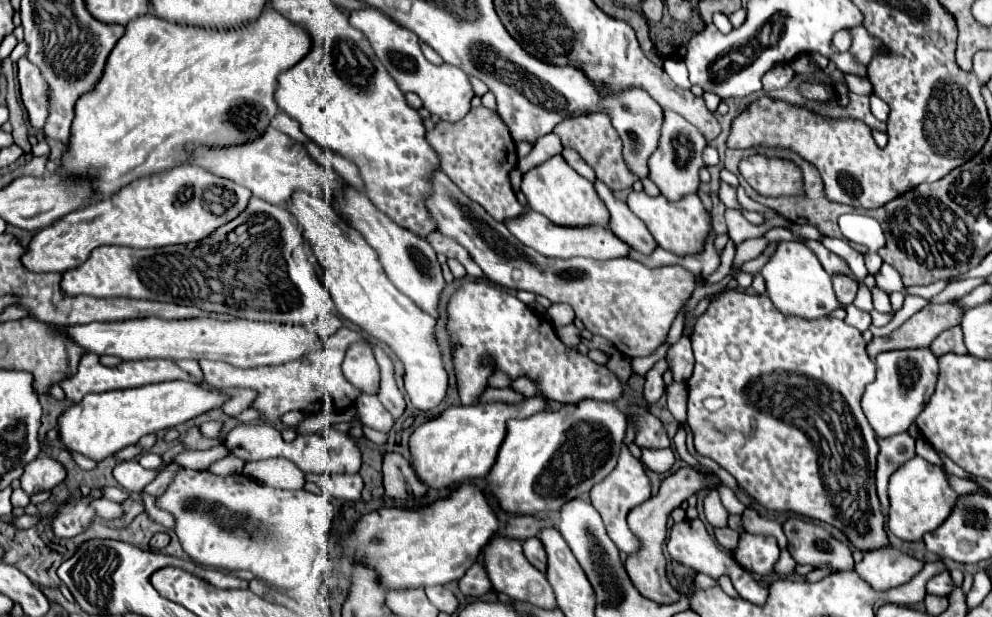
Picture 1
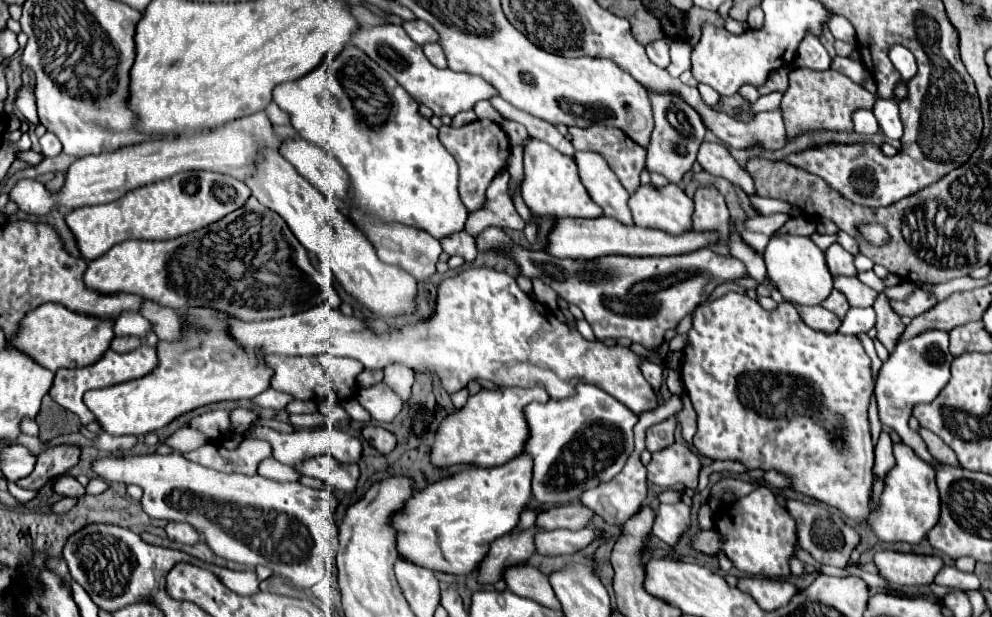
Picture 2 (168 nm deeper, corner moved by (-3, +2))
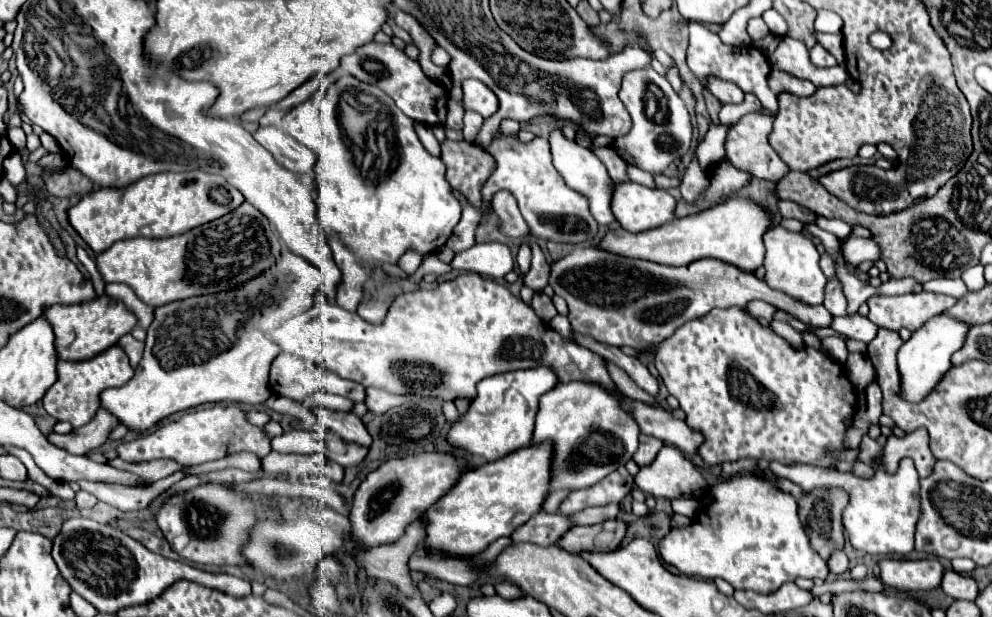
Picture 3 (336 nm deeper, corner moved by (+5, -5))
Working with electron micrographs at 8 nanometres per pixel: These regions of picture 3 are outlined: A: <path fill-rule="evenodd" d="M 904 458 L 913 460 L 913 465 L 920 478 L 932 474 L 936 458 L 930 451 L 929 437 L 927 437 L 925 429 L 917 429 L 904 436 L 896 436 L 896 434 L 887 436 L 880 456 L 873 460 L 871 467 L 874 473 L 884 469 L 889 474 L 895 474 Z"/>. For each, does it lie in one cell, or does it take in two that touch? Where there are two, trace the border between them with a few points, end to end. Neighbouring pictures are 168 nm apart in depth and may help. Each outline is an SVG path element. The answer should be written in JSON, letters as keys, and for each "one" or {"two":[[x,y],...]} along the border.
{"A":"one"}

